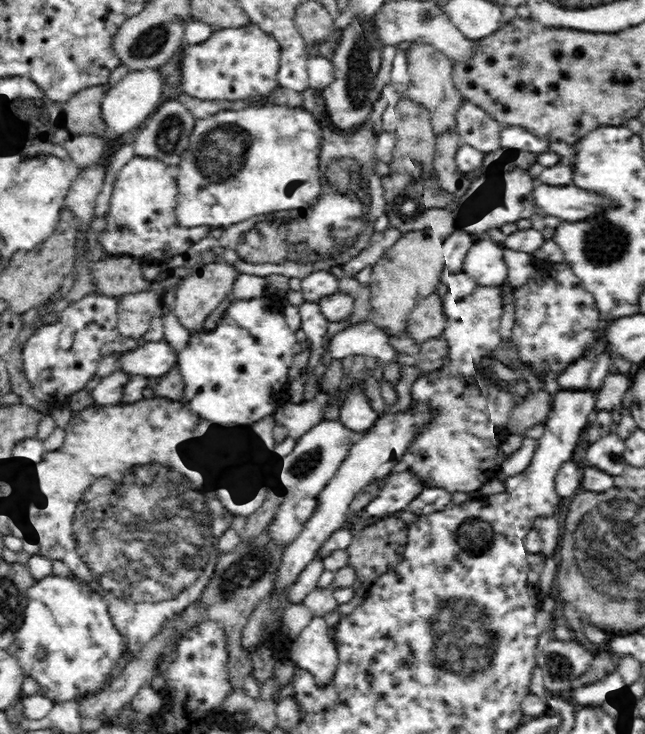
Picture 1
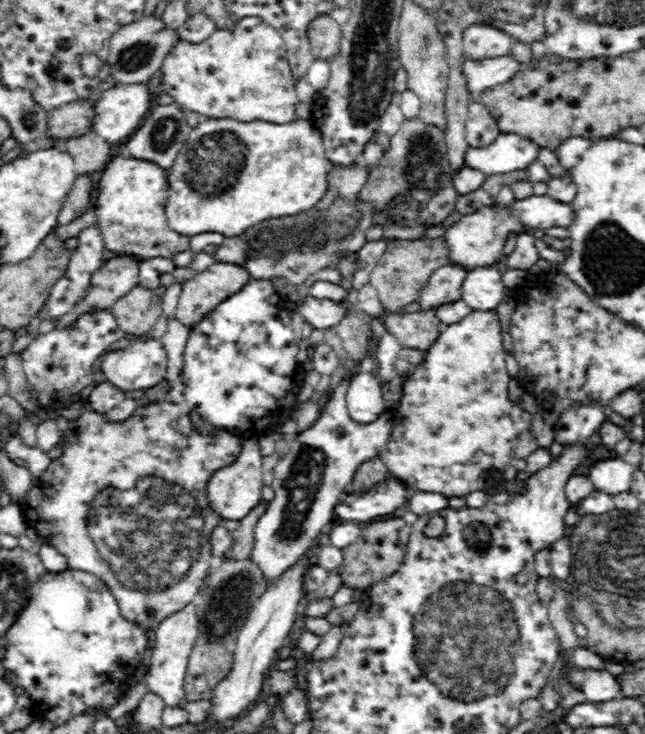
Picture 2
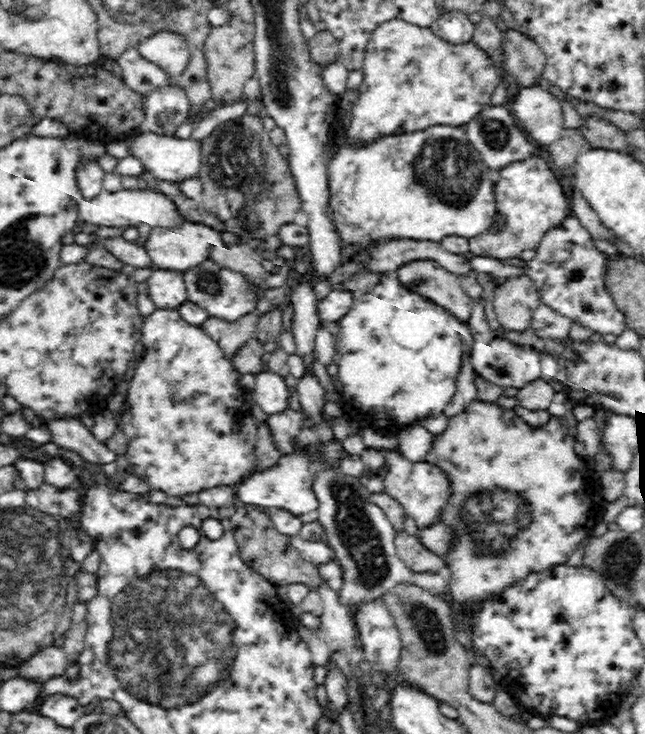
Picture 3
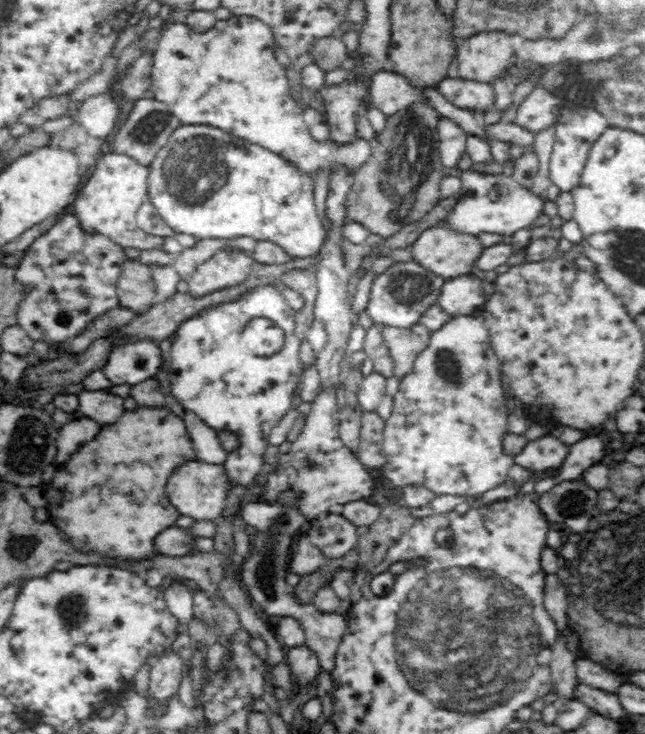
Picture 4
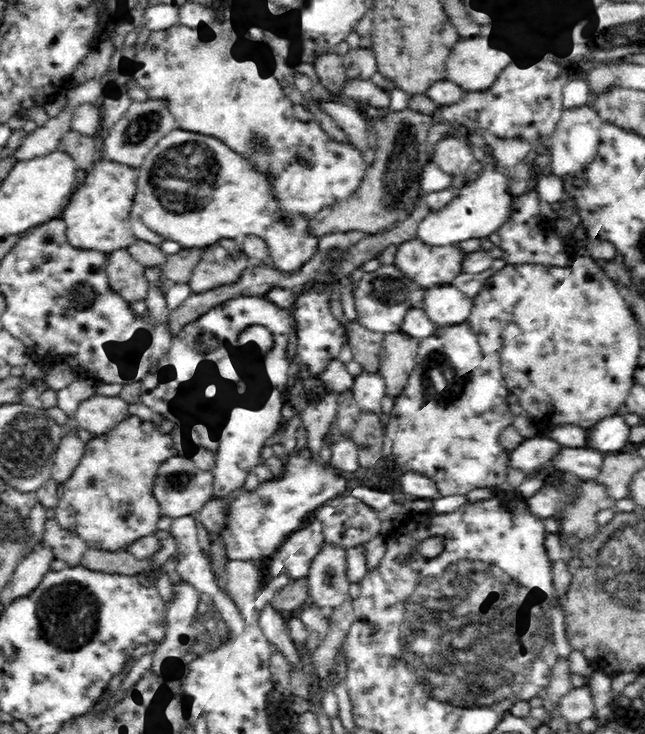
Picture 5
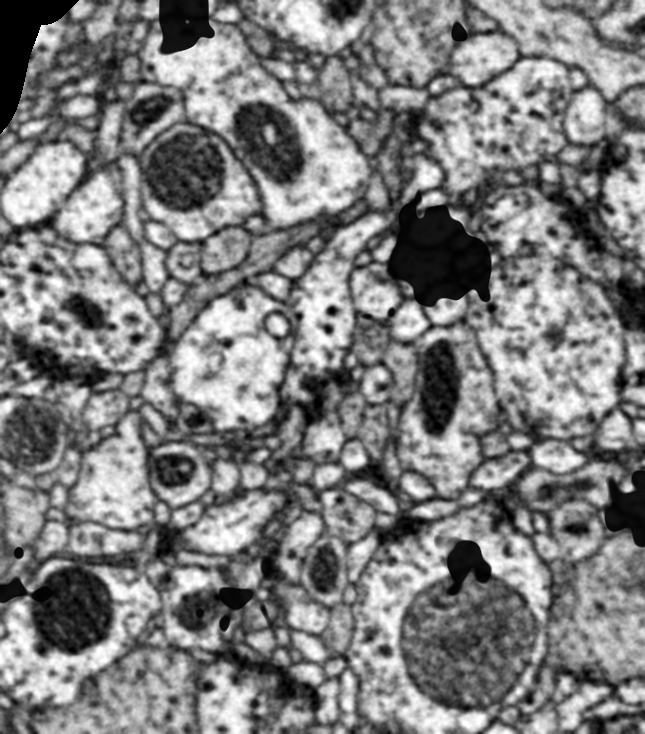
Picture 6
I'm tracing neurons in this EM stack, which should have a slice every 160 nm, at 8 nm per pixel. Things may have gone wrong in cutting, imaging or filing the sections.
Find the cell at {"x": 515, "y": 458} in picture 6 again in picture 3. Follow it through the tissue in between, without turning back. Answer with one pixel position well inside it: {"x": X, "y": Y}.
{"x": 70, "y": 435}

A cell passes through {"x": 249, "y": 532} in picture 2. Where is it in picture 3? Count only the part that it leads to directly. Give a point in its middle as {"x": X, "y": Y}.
{"x": 410, "y": 550}

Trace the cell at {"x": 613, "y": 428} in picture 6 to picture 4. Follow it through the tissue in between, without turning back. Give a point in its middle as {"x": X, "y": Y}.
{"x": 588, "y": 452}

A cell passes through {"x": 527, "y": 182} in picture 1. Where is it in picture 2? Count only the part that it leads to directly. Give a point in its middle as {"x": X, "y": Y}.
{"x": 475, "y": 242}

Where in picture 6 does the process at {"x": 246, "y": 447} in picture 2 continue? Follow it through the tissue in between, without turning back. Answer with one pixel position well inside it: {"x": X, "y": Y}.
{"x": 178, "y": 474}

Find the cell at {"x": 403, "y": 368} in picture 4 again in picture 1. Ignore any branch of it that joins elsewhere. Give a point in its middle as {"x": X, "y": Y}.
{"x": 427, "y": 322}

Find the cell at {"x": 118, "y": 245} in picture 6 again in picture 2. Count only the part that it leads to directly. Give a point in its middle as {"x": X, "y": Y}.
{"x": 137, "y": 312}

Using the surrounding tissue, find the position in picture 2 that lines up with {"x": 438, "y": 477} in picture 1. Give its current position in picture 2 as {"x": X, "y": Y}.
{"x": 442, "y": 481}

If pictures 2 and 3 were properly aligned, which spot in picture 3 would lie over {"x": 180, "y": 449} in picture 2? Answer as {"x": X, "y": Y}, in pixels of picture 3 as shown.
{"x": 457, "y": 446}

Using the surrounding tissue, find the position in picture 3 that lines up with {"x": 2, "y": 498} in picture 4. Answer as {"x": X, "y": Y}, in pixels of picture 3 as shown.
{"x": 635, "y": 495}

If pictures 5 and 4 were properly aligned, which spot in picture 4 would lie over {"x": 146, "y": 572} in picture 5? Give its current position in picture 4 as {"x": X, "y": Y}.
{"x": 151, "y": 566}

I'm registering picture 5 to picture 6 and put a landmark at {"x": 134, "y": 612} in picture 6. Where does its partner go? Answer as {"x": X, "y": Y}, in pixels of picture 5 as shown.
{"x": 129, "y": 618}

